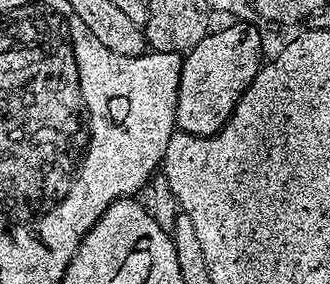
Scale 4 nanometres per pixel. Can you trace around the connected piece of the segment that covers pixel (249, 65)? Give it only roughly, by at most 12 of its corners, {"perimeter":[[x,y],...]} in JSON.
{"perimeter":[[233,20],[184,57],[176,127],[213,137],[265,60]]}

